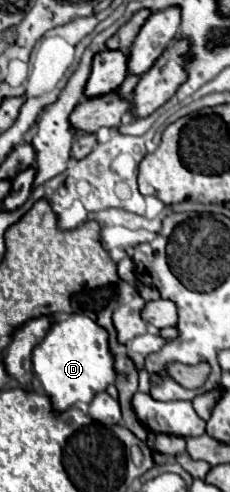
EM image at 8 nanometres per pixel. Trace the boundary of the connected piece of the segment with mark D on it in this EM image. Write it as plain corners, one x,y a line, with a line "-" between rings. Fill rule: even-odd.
71,314
55,322
33,350
33,370
41,378
43,390
55,410
67,410
77,402
89,404
97,392
103,392
115,380
107,332
83,314

